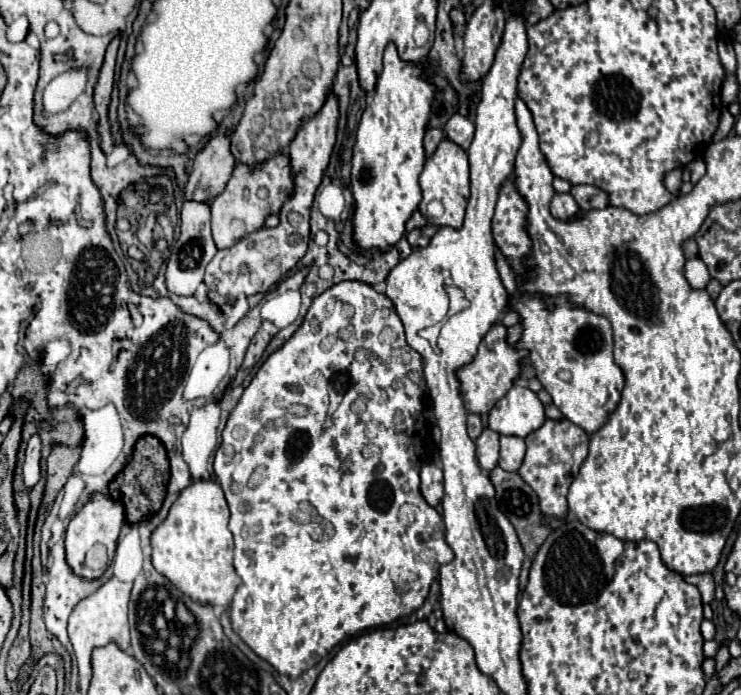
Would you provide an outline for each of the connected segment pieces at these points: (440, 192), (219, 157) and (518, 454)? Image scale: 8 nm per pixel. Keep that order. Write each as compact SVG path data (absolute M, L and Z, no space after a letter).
M443 140L435 154L427 160L423 172L421 172L421 178L419 178L419 184L421 184L421 192L423 192L423 200L419 204L419 212L425 212L427 204L431 200L439 200L445 208L445 214L441 218L429 218L429 222L437 228L441 226L453 226L457 230L457 226L461 226L463 222L463 216L465 216L465 206L469 202L469 162L467 162L467 152L461 150L457 144L453 144L451 140Z
M215 134L197 152L191 176L185 186L187 200L213 200L225 188L235 158L231 152L231 134Z
M501 436L499 466L507 472L517 472L525 458L525 440L517 436Z

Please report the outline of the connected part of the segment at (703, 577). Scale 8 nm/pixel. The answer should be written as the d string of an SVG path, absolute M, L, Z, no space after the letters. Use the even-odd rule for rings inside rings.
M695 574L695 576L687 576L685 580L699 588L705 604L709 604L713 600L713 576L711 574Z

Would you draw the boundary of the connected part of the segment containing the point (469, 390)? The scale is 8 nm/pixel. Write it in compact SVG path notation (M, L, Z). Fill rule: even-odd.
M497 322L489 328L489 334L479 344L477 356L473 358L471 364L463 366L457 372L457 378L461 382L461 398L465 402L465 410L473 414L487 414L499 398L507 394L507 390L513 386L517 376L521 374L521 362L527 358L527 350L515 348L507 342L507 328Z

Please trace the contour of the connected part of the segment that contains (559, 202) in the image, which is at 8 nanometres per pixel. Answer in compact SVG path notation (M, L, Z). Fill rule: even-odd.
M555 194L553 200L551 200L549 210L551 210L551 214L553 214L557 220L567 222L567 220L575 218L575 214L579 212L579 206L577 206L577 202L573 200L571 194Z

